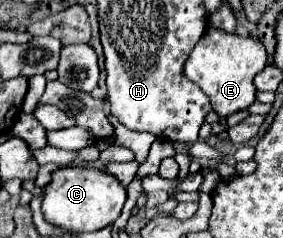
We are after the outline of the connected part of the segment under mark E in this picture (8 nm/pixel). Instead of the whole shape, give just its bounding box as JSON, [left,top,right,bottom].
[186,27,266,117]

